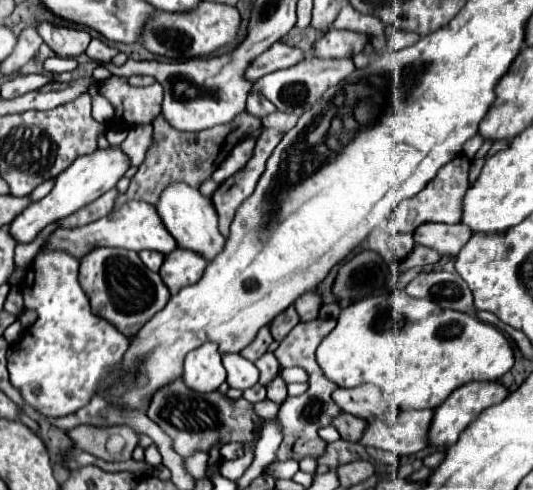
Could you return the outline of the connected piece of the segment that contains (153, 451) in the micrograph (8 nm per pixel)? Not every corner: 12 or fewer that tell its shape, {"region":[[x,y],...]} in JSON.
{"region":[[154,444],[144,450],[144,461],[153,468],[162,464]]}

